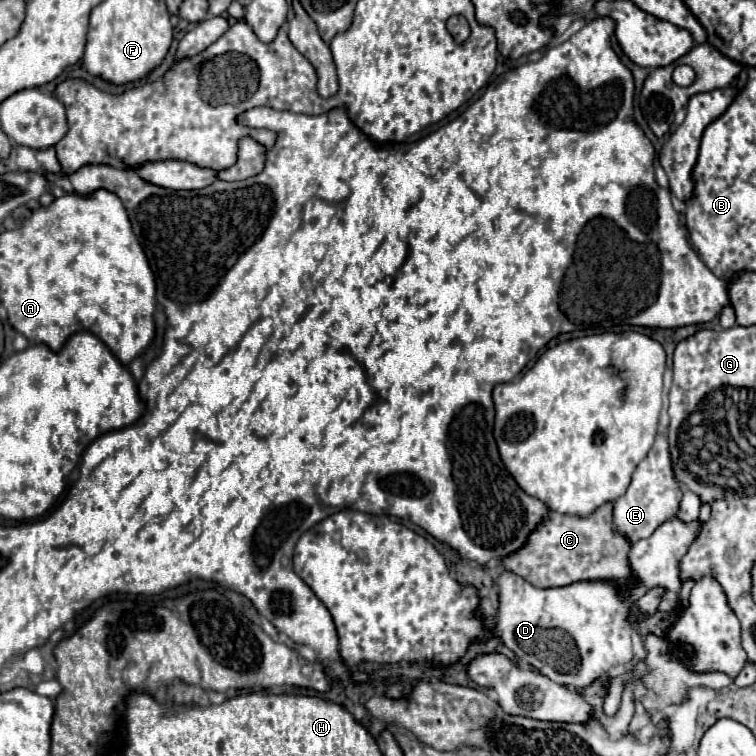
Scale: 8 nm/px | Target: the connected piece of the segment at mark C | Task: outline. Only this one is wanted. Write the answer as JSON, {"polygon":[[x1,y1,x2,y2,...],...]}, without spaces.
{"polygon":[[612,502,602,504,590,516,570,516,548,508,548,516,530,532,526,544,504,556,504,568,522,576,536,588,568,586,580,580,596,582,610,580,620,592,628,592,634,584,628,552,632,544,624,534,618,534,612,524]]}

